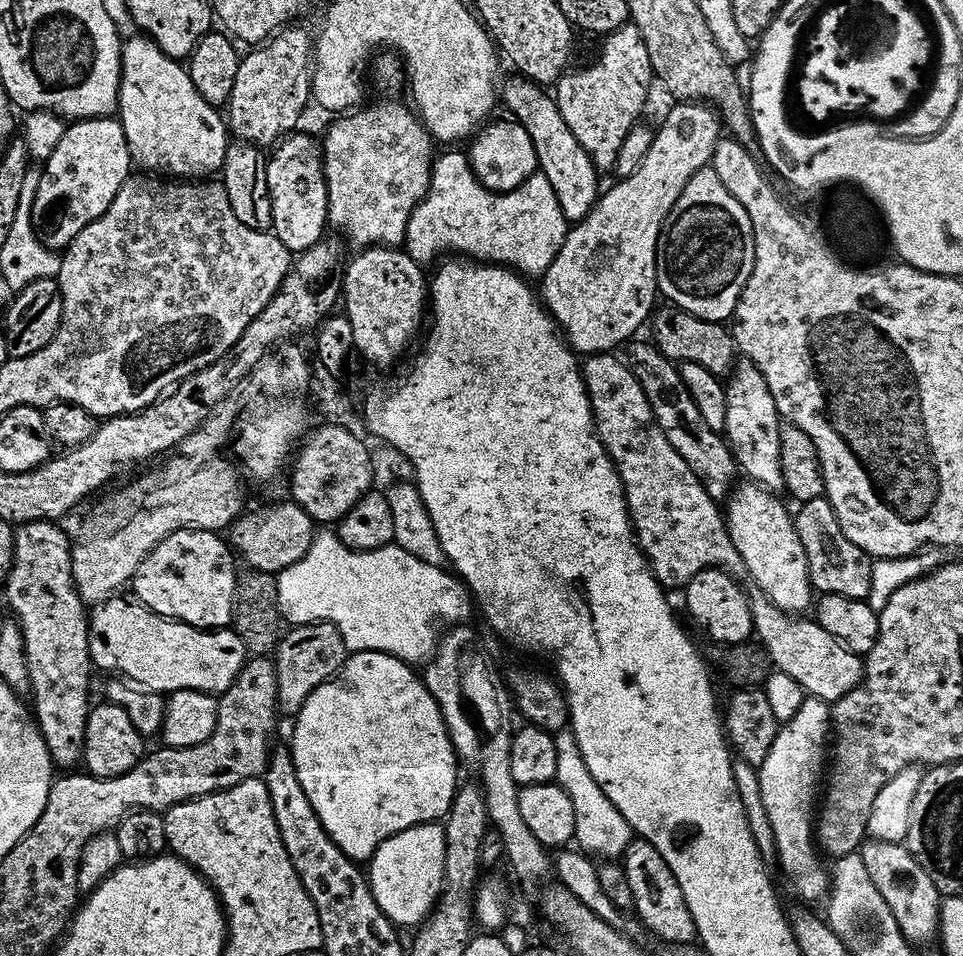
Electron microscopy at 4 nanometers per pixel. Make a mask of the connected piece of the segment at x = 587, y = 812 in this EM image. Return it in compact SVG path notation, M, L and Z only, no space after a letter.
M571 730L555 733L556 749L558 750L558 770L555 783L560 785L570 798L570 806L574 806L574 840L587 855L593 858L620 858L628 851L634 839L632 827L618 814L618 806L602 794L598 782L590 778L590 770L586 770L586 762L582 762L582 754L576 745Z

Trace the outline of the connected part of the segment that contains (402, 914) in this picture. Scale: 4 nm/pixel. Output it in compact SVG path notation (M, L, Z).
M416 824L413 828L402 830L386 838L386 842L382 842L371 860L367 861L366 875L374 898L388 919L397 926L423 924L428 919L429 912L435 908L436 901L440 899L444 887L444 834L443 831L431 832L432 830L427 824Z

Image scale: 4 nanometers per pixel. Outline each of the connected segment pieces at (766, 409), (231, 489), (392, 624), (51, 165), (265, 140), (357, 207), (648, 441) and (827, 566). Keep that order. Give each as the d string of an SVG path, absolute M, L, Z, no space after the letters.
M741 359L732 369L726 380L726 426L723 435L741 473L744 472L749 481L769 490L783 489L782 470L778 458L778 434L780 433L780 412L774 406L774 394L770 394L770 386L766 386L766 378L758 370L758 366L747 359Z
M213 414L209 416L208 420L201 425L200 428L194 430L188 437L186 437L178 445L178 450L173 451L171 455L167 457L168 461L161 466L160 469L152 472L149 476L141 478L137 484L132 485L129 489L126 488L122 492L116 492L113 496L108 497L102 505L100 505L94 512L90 513L88 517L80 524L80 529L77 530L76 536L74 532L74 539L72 540L72 577L76 583L76 589L81 598L84 599L85 605L95 606L101 604L106 599L109 599L121 591L120 588L131 581L132 576L138 570L138 566L142 562L142 558L146 558L146 554L150 550L154 550L154 546L158 546L158 542L162 542L162 538L166 538L170 534L174 534L178 530L183 528L201 528L207 532L219 533L221 530L227 529L231 525L232 521L237 516L241 515L242 507L240 508L240 476L241 473L238 471L237 465L233 463L231 459L227 460L226 457L220 453L220 448L226 447L230 444L230 436L228 440L228 420L224 416L219 414Z
M332 530L317 531L315 538L310 542L309 550L303 555L303 558L277 575L276 585L278 586L281 617L287 623L294 626L297 624L313 624L315 622L332 624L342 634L344 644L352 652L389 652L391 656L396 656L405 662L413 662L412 660L427 661L437 651L438 635L436 636L436 627L439 626L440 620L442 623L448 624L447 626L456 626L463 621L460 620L463 616L468 616L471 612L474 612L474 601L471 593L465 588L463 581L453 575L451 571L445 570L443 567L430 565L428 562L408 554L406 550L400 549L395 543L382 546L378 550L366 550L365 552L350 550L340 541L335 531Z
M97 118L69 123L62 134L62 142L54 146L54 154L42 164L43 172L32 210L37 238L47 248L67 248L83 228L90 226L90 222L114 202L114 194L118 194L122 182L128 179L128 167L132 168L133 164L119 119Z
M285 26L240 57L234 90L226 105L227 131L236 140L257 146L275 145L297 131L300 115L310 104L314 71L314 36L304 28Z
M380 100L377 104L367 104L347 114L337 115L333 119L336 121L322 135L328 224L336 227L333 229L351 247L353 244L356 250L369 246L403 245L410 214L430 186L434 159L433 138L405 101L405 105L400 100Z
M593 353L582 364L584 385L588 387L588 400L592 403L592 418L596 422L596 434L608 456L616 465L616 472L624 484L624 501L628 503L628 517L632 520L632 531L640 551L648 557L652 574L665 589L679 589L687 584L698 570L722 568L731 576L740 578L745 575L742 554L734 546L728 533L725 513L721 505L706 494L702 482L686 466L685 460L666 442L666 434L658 430L658 422L650 410L650 402L646 402L646 394L642 394L642 386L638 386L638 378L630 368L613 353Z
M828 497L810 498L797 508L800 509L794 512L796 533L798 542L802 542L802 550L806 550L808 581L812 583L813 589L820 594L842 594L846 598L867 600L873 557L854 546L854 542L842 534L842 526L838 526L834 506L830 506Z

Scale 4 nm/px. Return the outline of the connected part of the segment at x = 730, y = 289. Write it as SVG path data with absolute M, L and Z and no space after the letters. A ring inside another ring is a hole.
M711 166L698 170L690 178L690 182L686 182L682 194L678 194L678 202L674 202L674 206L664 223L663 233L658 238L658 246L656 247L656 286L659 295L663 299L665 296L668 299L665 301L686 310L690 315L697 316L700 320L724 322L727 321L727 316L729 319L735 313L738 298L746 286L746 278L750 278L750 270L754 270L754 230L750 226L750 217L746 215L746 210L742 210L742 202L738 202L738 198L734 198L734 194L730 194L730 190L726 190L726 186L722 186L718 174L714 174Z

